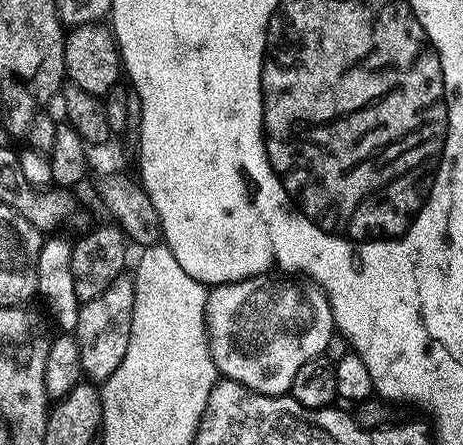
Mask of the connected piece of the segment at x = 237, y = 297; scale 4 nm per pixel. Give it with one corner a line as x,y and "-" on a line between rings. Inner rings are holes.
266,275
264,277
252,277
246,281
236,281
230,285
212,286
205,298
205,334
209,336
211,359
215,363
218,374
224,380
239,383
253,393
262,393
268,397
279,397
288,394
291,383
295,383
295,375
299,372
299,367
303,367
303,363
322,356
324,348
327,347
328,340
335,334
335,326
329,300
325,298
325,293
318,285
313,284
308,279
286,279
281,275

